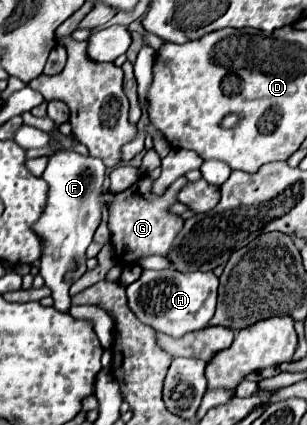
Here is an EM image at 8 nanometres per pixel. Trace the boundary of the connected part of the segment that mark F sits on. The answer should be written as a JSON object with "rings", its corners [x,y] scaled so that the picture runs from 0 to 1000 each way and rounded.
{"rings":[[[189,355],[163,369],[143,402],[143,426],[156,431],[156,473],[130,515],[104,529],[104,544],[137,567],[130,600],[130,647],[169,680],[176,722],[189,732],[221,732],[228,722],[228,671],[280,642],[280,586],[332,525],[332,459],[345,393],[313,369],[274,369],[248,355]]]}

